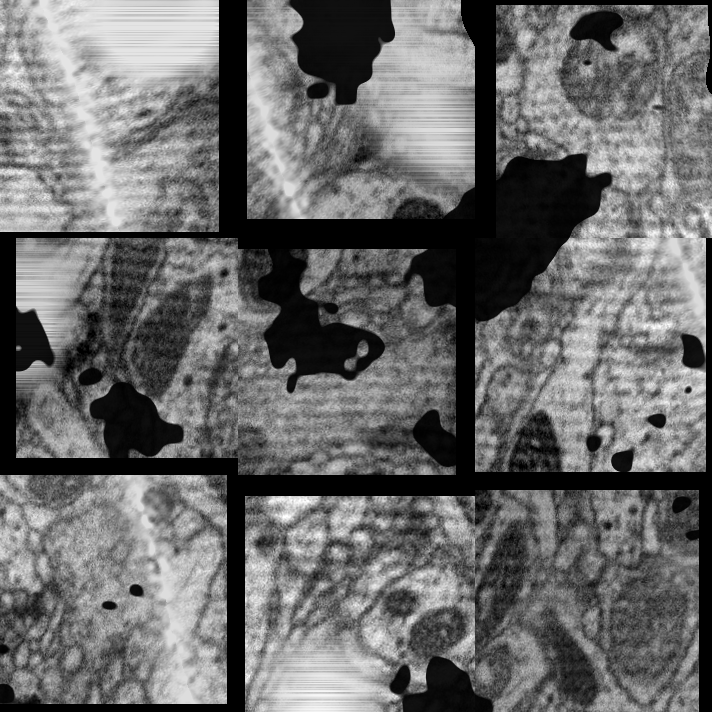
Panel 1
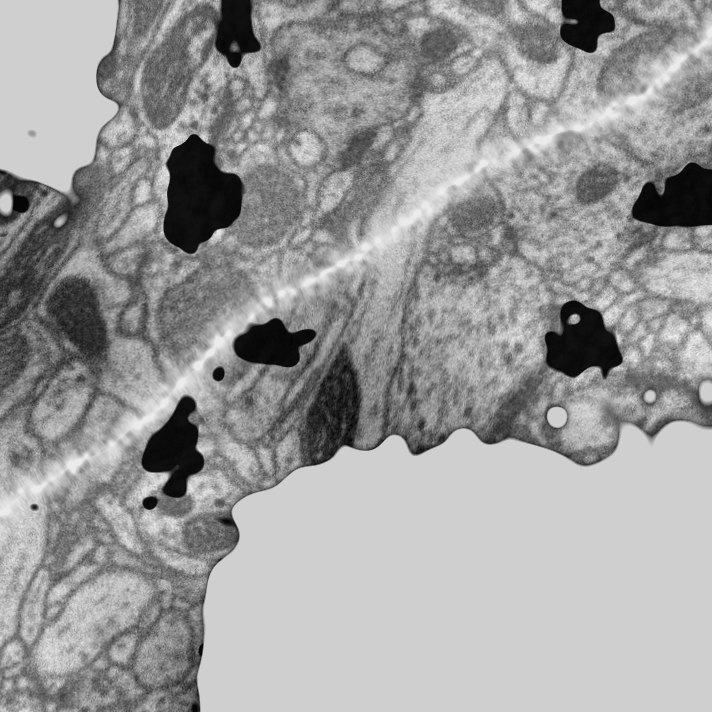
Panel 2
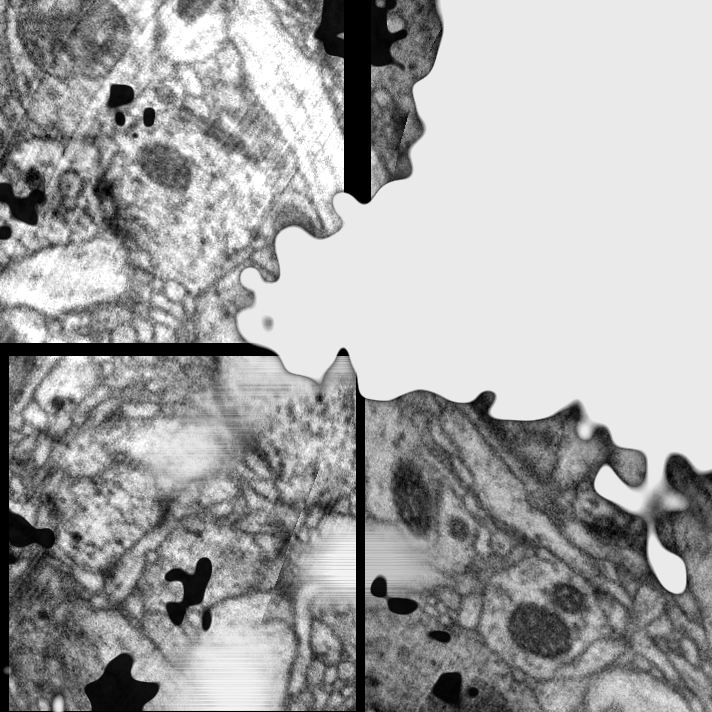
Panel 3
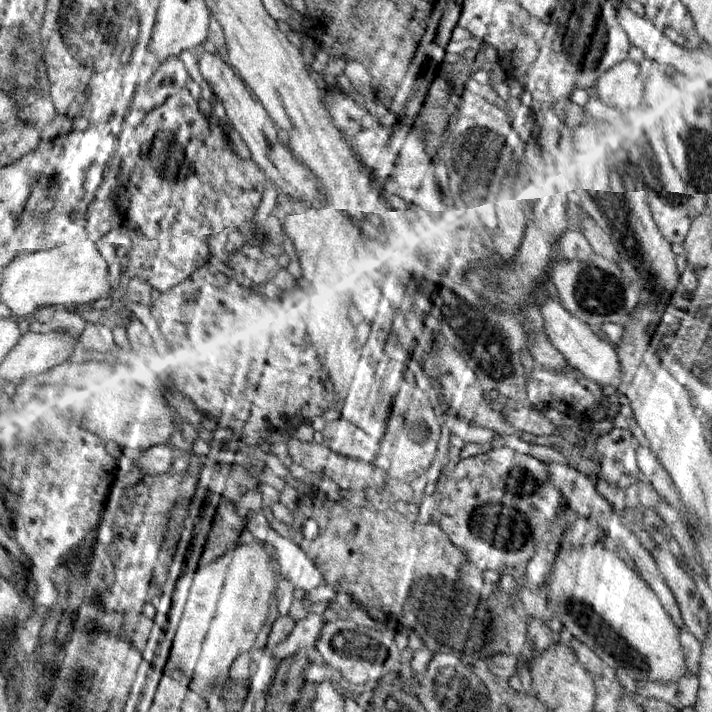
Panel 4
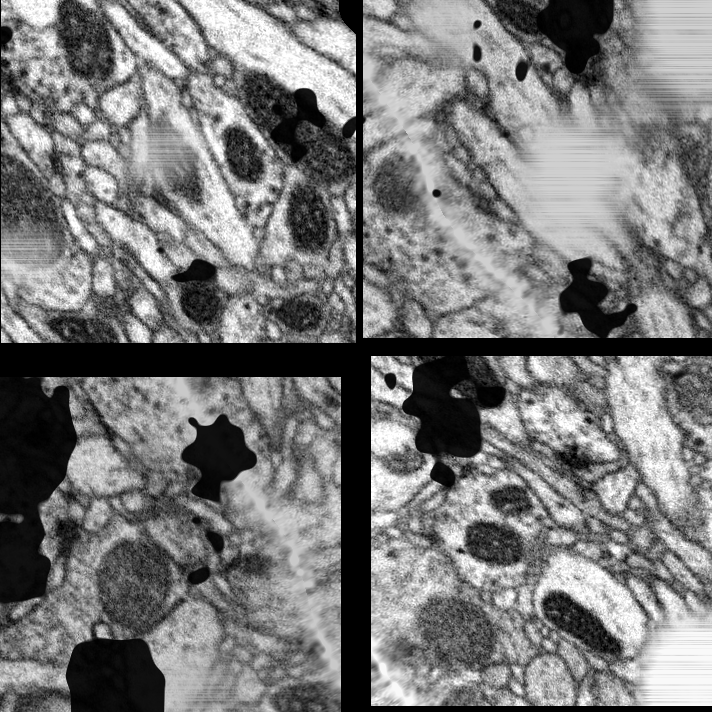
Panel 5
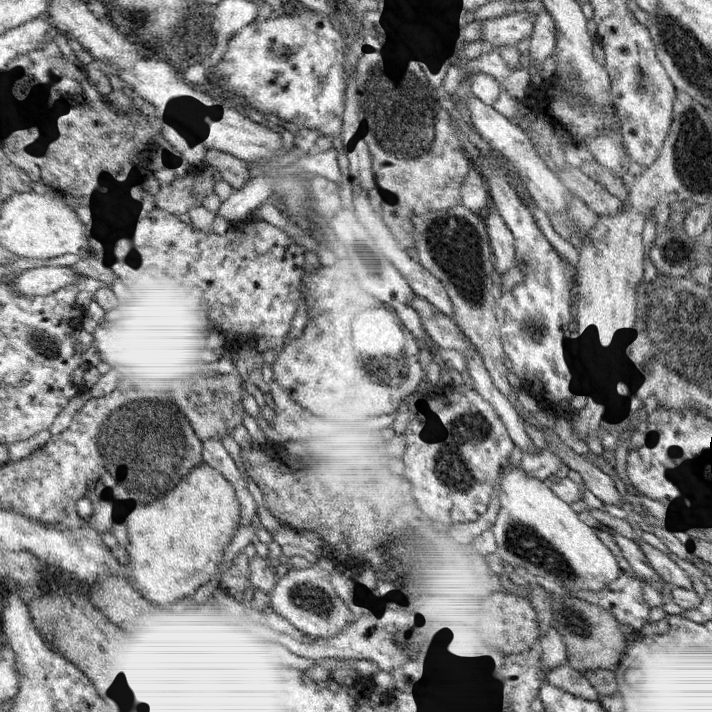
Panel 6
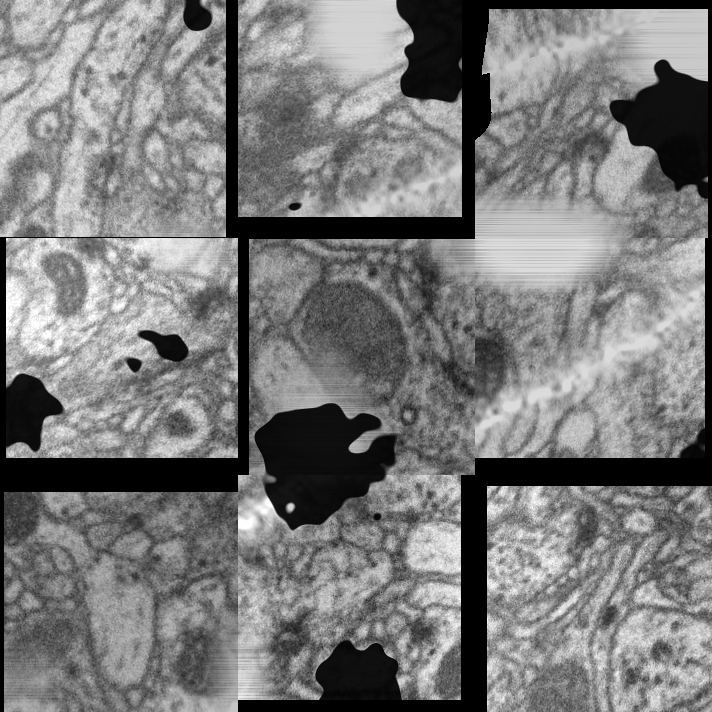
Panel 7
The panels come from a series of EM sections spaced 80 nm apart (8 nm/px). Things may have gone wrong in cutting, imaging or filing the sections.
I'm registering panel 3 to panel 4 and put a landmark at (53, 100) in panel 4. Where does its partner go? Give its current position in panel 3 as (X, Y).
(18, 100)

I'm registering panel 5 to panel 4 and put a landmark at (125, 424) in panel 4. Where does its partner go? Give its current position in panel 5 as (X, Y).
(77, 474)

